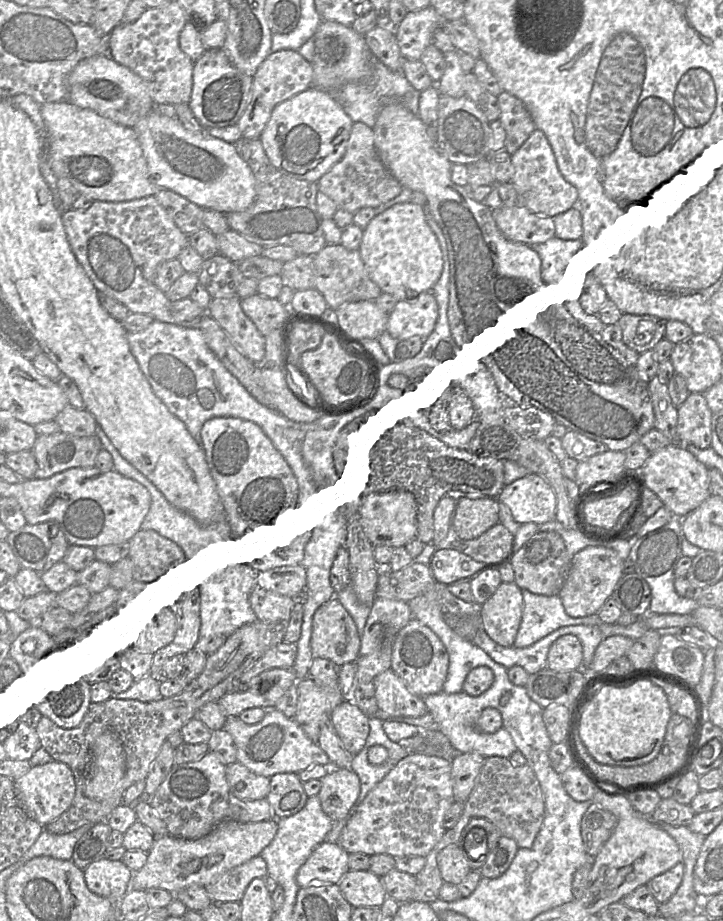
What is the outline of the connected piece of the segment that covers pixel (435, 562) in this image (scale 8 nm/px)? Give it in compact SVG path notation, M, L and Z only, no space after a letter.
M436 549L429 562L434 579L444 585L450 585L459 578L472 578L486 565L455 549Z

